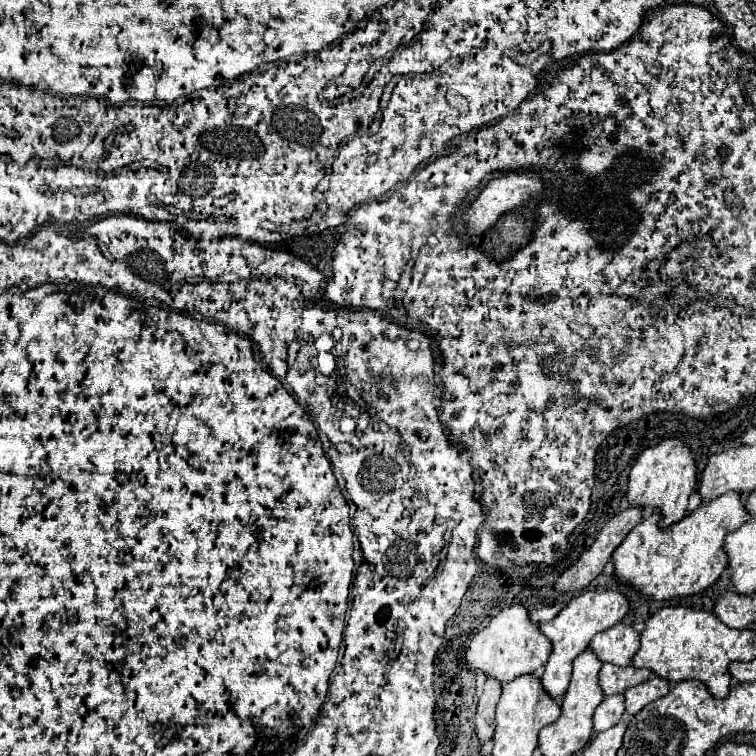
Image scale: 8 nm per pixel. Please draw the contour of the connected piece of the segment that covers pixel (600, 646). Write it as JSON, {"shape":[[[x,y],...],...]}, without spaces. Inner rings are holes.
{"shape":[[[617,623],[609,631],[603,631],[593,637],[589,651],[597,655],[603,663],[613,663],[617,667],[627,667],[637,653],[639,633],[631,625]]]}

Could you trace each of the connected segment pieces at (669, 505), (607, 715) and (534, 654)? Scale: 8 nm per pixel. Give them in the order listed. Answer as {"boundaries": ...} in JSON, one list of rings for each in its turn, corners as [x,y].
{"boundaries":[[[[665,439],[659,445],[649,447],[635,459],[635,465],[631,467],[631,473],[629,473],[625,501],[631,507],[639,507],[639,509],[651,507],[653,511],[661,513],[659,527],[667,529],[669,525],[683,519],[687,499],[695,489],[695,483],[697,483],[697,467],[689,447],[679,439]]],[[[611,695],[605,697],[601,701],[601,705],[595,709],[595,717],[593,717],[593,731],[601,733],[607,731],[611,727],[615,727],[623,715],[625,707],[623,707],[623,695]]],[[[523,605],[505,607],[495,619],[491,619],[489,627],[477,633],[477,637],[469,643],[467,663],[475,675],[491,675],[501,685],[509,683],[521,675],[537,673],[549,659],[549,641],[541,635],[539,627],[529,621],[529,613]]]]}

